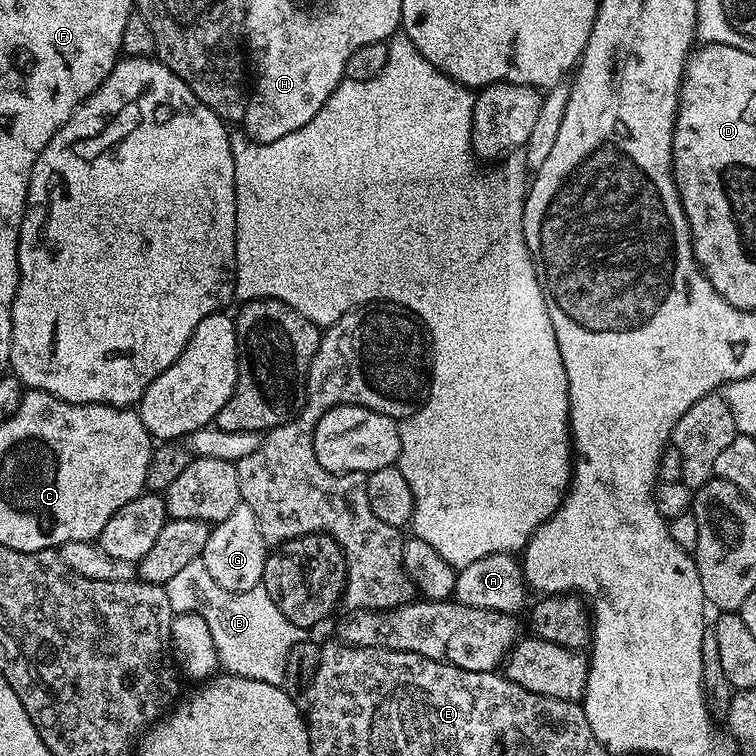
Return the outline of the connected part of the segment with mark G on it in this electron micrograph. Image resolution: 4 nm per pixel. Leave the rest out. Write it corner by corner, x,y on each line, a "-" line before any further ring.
241,502
229,516
222,518
222,522
211,525
202,559
206,570
210,570
210,578
214,578
222,590
241,592
261,587
269,551
269,545
262,538
258,518
254,518
254,510

